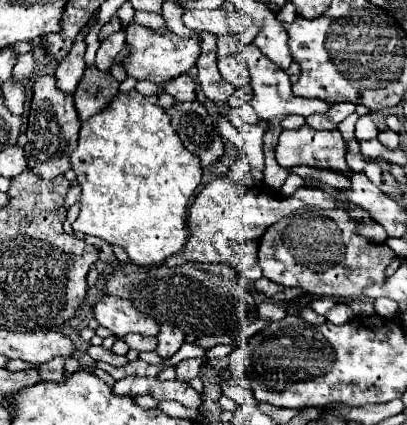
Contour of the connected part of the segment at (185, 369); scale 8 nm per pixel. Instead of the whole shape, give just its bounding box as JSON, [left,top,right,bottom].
[175,358,202,383]

